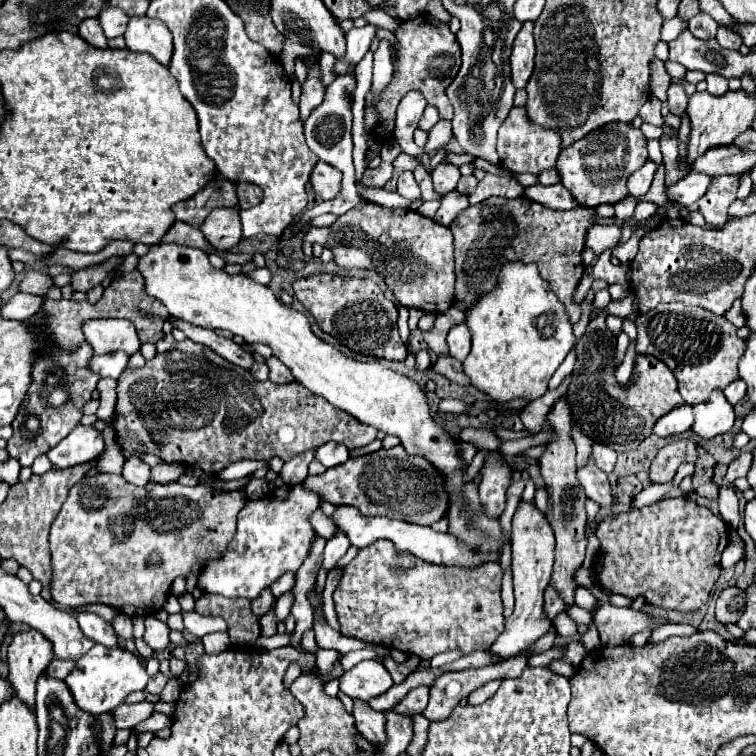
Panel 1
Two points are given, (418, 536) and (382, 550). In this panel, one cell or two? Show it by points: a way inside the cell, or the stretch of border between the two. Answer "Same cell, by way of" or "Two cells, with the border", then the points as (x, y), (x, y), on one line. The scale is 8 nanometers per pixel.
Two cells, with the border (359, 549), (367, 548), (370, 544), (376, 543), (376, 540), (386, 539), (392, 541), (399, 551), (409, 552), (430, 564), (464, 567)

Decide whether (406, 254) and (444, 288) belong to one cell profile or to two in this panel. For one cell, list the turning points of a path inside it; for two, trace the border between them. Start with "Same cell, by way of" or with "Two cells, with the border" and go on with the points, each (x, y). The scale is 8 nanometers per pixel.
Same cell, by way of (429, 276)

